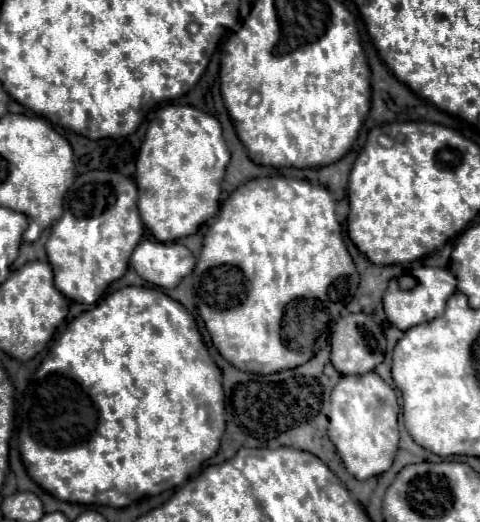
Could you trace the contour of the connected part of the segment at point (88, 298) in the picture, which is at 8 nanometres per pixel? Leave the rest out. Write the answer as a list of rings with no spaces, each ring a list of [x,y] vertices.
[[[117,174],[111,188],[127,188],[115,194],[115,200],[99,216],[77,218],[69,210],[53,224],[45,244],[49,264],[55,274],[55,288],[65,298],[83,304],[96,304],[106,296],[109,284],[127,272],[129,256],[143,236],[143,222],[137,212],[137,188],[131,178]]]

